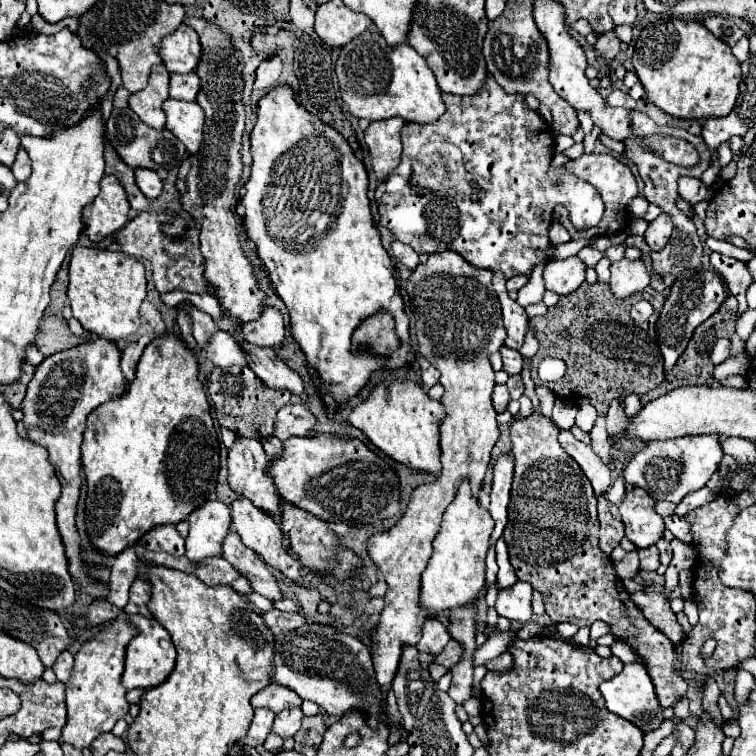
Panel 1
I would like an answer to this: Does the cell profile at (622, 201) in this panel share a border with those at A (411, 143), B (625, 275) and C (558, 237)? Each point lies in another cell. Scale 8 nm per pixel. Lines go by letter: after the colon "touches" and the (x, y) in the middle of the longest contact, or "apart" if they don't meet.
A: touches (567, 208)
B: apart
C: touches (566, 229)

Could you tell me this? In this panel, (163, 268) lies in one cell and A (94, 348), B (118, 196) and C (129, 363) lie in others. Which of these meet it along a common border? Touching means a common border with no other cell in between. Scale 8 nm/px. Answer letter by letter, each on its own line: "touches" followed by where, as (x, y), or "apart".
A: apart
B: touches (125, 224)
C: apart

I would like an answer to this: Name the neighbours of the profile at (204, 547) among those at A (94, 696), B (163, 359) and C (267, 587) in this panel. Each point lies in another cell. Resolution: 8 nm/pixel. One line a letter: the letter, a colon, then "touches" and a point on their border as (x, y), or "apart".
A: apart
B: touches (196, 508)
C: touches (223, 543)

